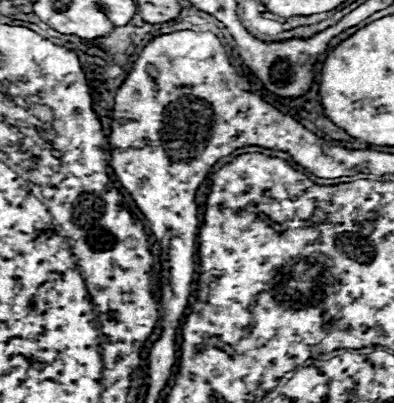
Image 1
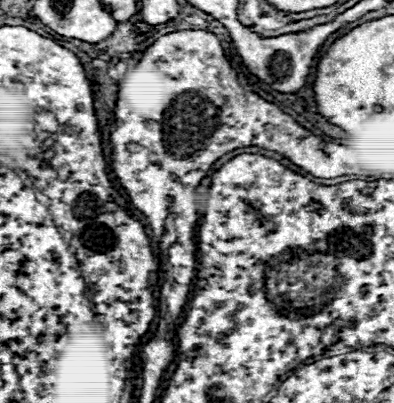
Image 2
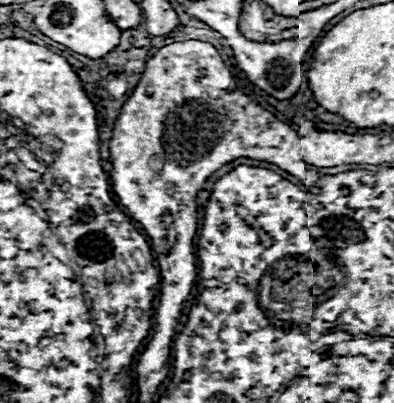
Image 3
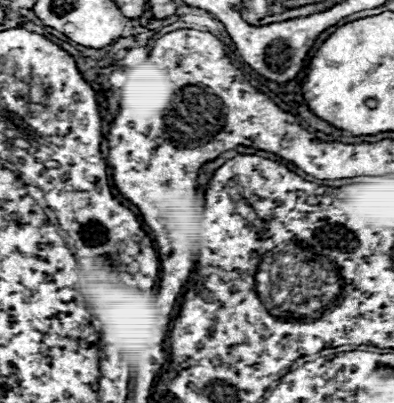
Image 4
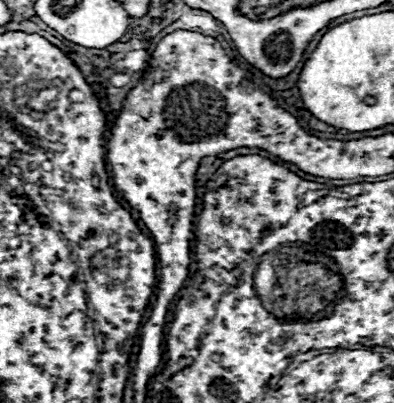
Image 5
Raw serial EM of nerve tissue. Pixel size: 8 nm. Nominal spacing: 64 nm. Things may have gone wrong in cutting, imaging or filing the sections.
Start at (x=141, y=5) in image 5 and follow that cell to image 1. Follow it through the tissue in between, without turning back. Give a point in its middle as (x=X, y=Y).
(x=119, y=8)

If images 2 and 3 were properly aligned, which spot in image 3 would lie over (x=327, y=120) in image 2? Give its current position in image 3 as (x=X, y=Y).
(x=327, y=108)

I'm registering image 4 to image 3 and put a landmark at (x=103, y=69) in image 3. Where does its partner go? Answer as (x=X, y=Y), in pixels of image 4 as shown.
(x=103, y=57)

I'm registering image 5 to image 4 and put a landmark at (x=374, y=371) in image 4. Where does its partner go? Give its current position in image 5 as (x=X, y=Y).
(x=374, y=371)

